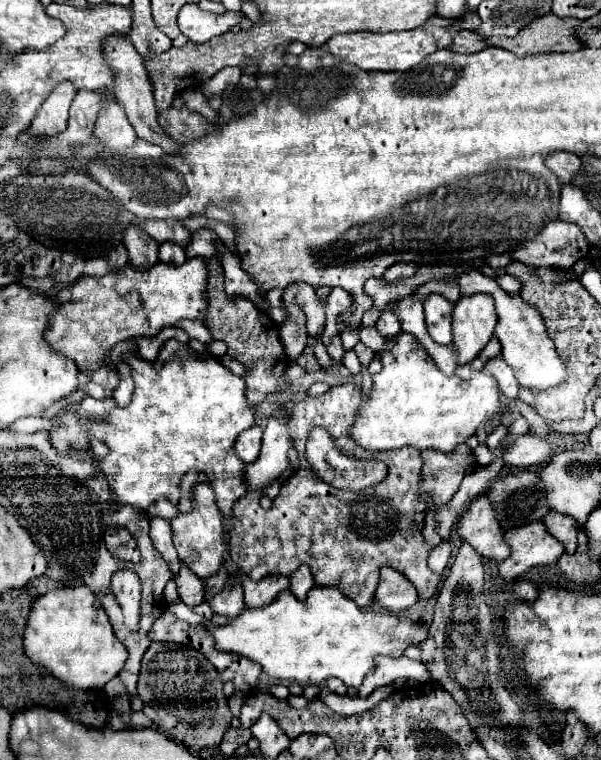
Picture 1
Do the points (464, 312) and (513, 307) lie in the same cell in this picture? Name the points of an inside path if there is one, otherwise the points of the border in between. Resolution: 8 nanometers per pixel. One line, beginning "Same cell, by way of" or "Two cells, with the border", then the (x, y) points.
Two cells, with the border (461, 297), (468, 297), (477, 293), (484, 293), (489, 294), (494, 299), (496, 312), (498, 315), (498, 321), (495, 327), (494, 335)

